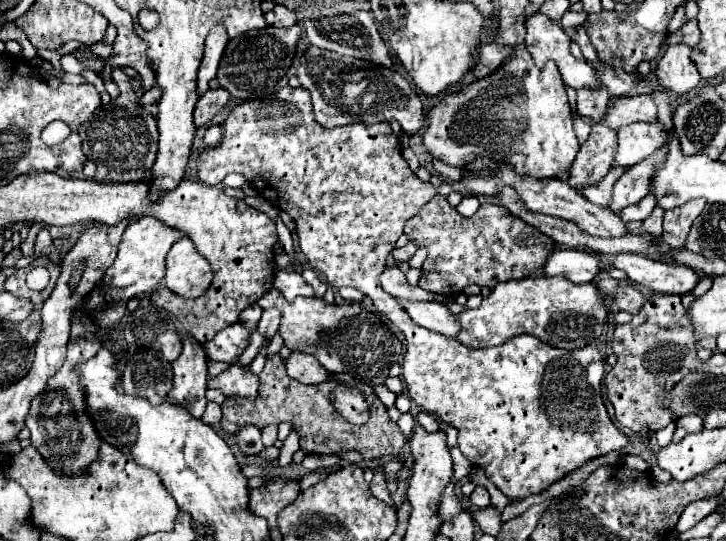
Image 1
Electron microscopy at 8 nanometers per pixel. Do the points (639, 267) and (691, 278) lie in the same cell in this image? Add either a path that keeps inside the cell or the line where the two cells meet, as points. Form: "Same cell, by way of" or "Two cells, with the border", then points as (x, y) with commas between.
Same cell, by way of (665, 271)

